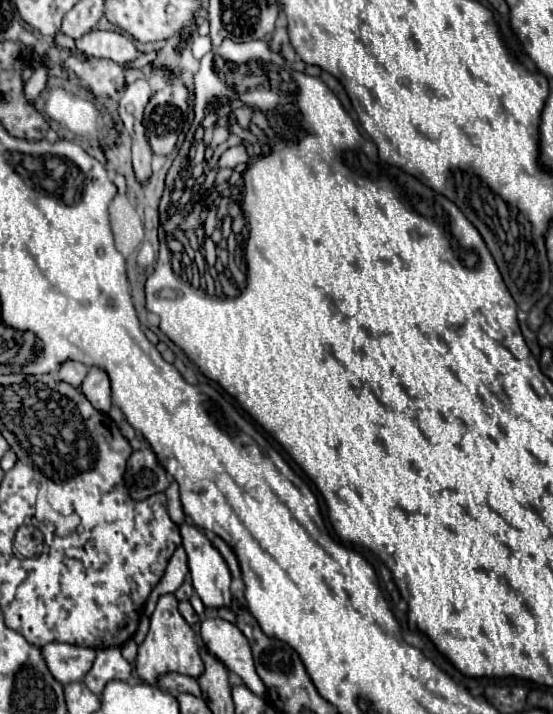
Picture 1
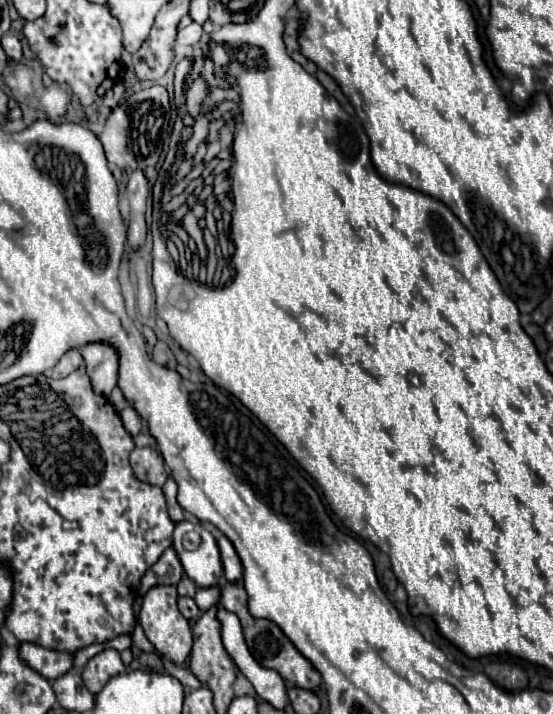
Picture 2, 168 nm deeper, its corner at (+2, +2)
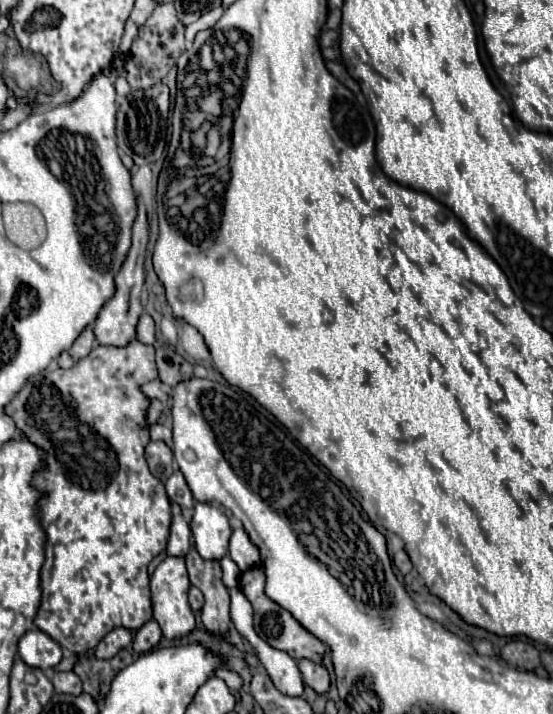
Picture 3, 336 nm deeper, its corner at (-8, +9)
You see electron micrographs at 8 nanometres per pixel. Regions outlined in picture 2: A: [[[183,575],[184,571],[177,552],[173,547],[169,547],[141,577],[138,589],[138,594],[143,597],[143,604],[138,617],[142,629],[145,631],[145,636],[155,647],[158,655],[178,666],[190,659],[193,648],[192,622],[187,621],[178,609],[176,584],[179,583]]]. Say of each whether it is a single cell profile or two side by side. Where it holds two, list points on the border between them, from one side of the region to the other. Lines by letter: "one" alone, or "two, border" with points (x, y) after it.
A: two, border (175, 586), (154, 585), (144, 597)

